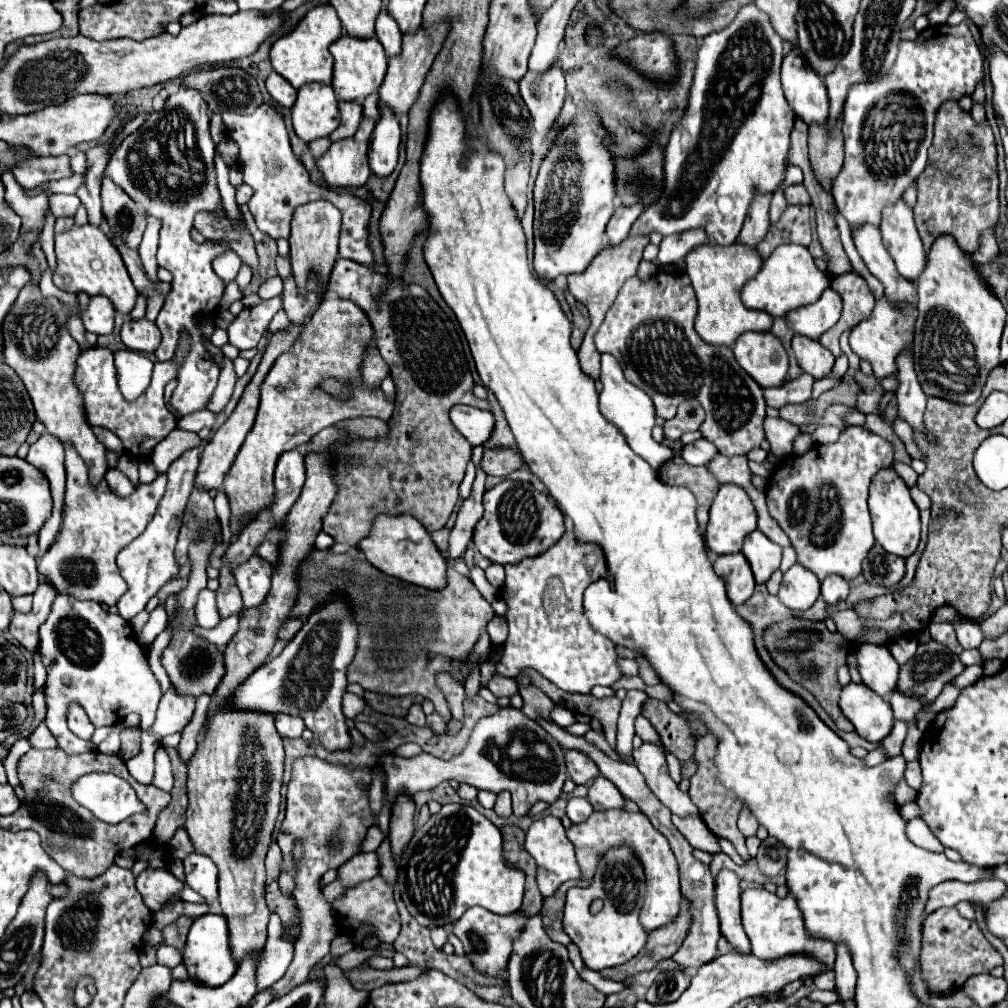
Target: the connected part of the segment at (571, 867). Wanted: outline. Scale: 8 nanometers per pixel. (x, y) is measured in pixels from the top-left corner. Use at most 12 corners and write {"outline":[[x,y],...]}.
{"outline":[[543,816],[523,848],[537,864],[537,886],[551,898],[579,880],[571,842],[559,818]]}

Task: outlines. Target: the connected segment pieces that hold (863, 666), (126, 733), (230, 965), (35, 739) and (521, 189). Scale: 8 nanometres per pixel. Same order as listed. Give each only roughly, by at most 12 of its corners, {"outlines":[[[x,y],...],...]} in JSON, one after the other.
{"outlines":[[[885,646],[855,650],[865,686],[879,696],[895,690],[899,664]],[[123,730],[119,756],[139,754],[141,730]],[[221,914],[193,920],[185,948],[191,980],[211,988],[235,974]],[[45,722],[29,740],[35,748],[55,748],[55,736]],[[509,166],[504,188],[519,216],[527,207],[529,166]]]}

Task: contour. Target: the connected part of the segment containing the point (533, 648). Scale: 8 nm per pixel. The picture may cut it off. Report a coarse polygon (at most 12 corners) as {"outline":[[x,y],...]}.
{"outline":[[565,534],[507,564],[509,636],[497,672],[531,668],[563,692],[621,678],[581,604],[609,576]]}

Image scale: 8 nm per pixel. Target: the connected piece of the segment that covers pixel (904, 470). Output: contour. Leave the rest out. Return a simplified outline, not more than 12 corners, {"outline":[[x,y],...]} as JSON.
{"outline":[[893,464],[899,476],[913,488],[917,474],[911,466]]}

